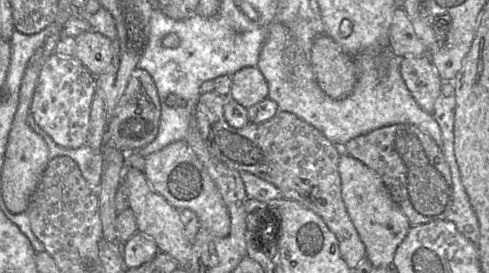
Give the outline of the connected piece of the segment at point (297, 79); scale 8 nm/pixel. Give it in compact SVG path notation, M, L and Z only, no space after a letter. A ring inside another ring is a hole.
M273 22L263 44L257 68L263 74L268 85L268 98L274 101L280 111L289 112L317 129L332 144L345 145L351 139L368 134L376 129L394 125L411 124L426 132L442 150L441 130L433 116L420 108L407 89L399 70L398 59L387 48L380 54L361 53L354 57L357 68L357 82L350 95L344 99L335 100L326 95L316 82L309 56L289 57L292 50L292 39L289 29L280 22Z

